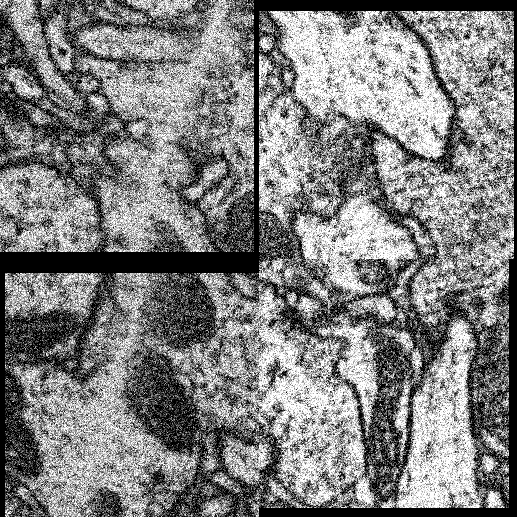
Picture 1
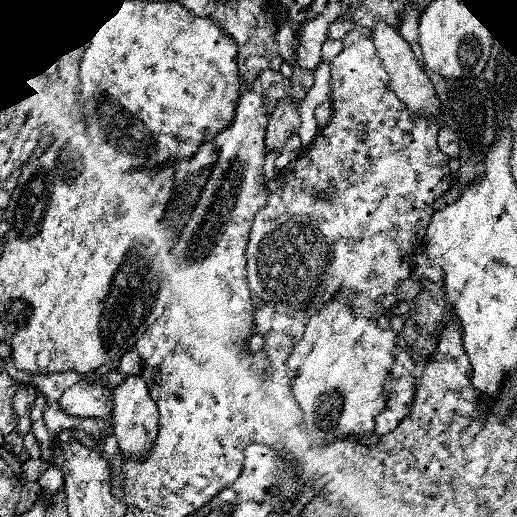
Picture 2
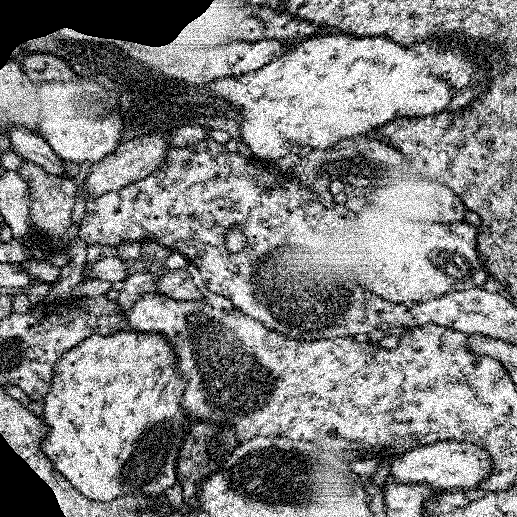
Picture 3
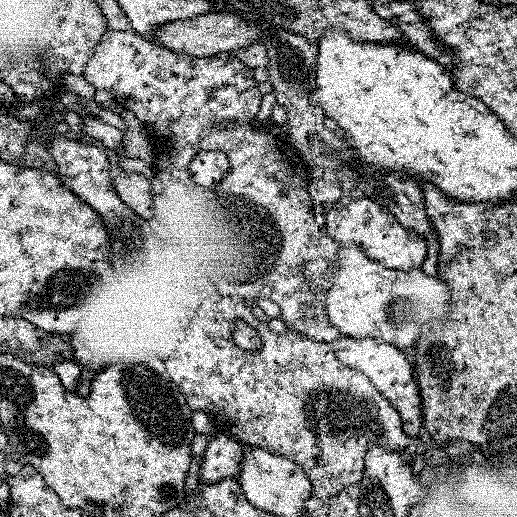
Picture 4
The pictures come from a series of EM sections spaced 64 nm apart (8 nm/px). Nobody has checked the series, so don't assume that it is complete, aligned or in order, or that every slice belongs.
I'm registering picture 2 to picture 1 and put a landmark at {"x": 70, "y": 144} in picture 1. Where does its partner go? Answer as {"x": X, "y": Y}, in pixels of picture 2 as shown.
{"x": 270, "y": 65}

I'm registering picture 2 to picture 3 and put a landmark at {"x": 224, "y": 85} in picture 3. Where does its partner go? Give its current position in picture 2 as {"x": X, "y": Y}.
{"x": 505, "y": 186}

